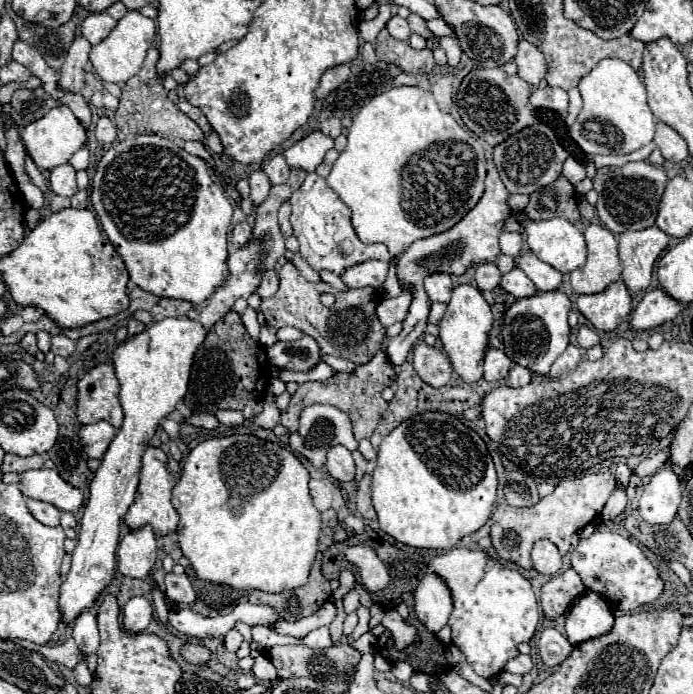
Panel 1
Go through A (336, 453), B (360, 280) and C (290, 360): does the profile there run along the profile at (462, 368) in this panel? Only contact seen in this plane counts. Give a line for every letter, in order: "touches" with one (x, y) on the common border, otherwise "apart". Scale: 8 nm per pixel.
A: apart
B: apart
C: apart

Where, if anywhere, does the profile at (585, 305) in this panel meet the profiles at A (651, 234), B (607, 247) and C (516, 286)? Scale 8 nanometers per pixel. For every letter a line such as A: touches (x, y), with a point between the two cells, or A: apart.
A: touches (626, 286)
B: touches (602, 290)
C: apart

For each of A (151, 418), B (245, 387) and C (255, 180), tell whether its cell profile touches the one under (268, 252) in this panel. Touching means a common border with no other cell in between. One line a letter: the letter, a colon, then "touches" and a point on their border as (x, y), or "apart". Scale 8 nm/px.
A: touches (198, 321)
B: touches (220, 318)
C: touches (266, 196)

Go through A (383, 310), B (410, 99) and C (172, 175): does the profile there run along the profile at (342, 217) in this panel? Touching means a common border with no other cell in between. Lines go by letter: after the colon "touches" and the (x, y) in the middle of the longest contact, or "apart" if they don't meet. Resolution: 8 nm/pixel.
A: apart
B: touches (352, 224)
C: apart

